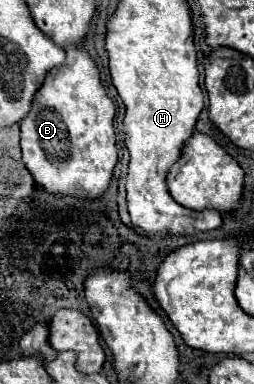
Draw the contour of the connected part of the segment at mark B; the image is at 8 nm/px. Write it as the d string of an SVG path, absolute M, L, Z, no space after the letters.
M70 47L66 63L48 73L32 111L20 123L22 161L34 185L54 197L98 199L110 185L118 161L114 103L100 83L100 71L86 49Z

